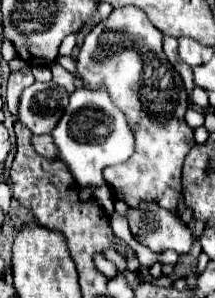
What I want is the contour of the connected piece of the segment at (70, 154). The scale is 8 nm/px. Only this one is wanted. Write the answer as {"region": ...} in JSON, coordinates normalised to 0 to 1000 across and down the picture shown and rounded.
{"region":[[[349,299],[321,352],[247,433],[247,466],[274,493],[274,534],[293,534],[340,581],[340,601],[377,634],[442,621],[451,641],[423,661],[498,708],[526,715],[526,654],[479,607],[479,567],[507,554],[581,547],[628,513],[628,460],[591,419],[581,379],[526,346],[488,299]]]}

